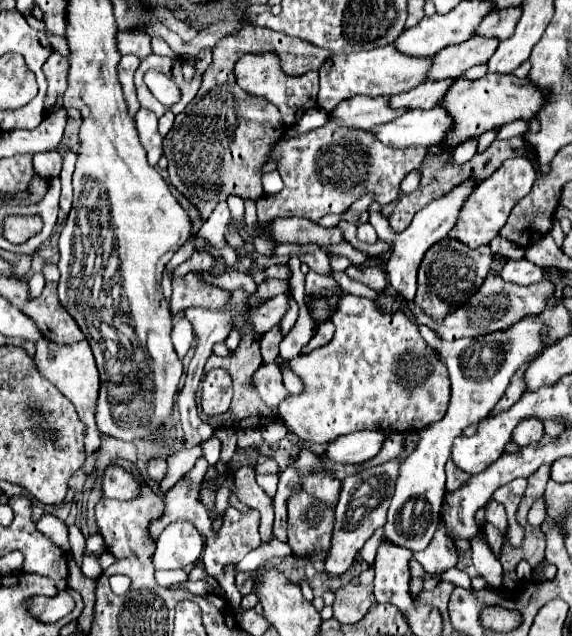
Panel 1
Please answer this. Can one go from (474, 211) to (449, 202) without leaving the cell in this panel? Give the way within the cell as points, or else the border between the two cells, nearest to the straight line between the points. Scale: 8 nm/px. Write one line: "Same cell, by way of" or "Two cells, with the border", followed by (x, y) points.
Two cells, with the border (448, 236), (450, 231), (456, 226), (462, 207), (465, 207), (479, 182)

